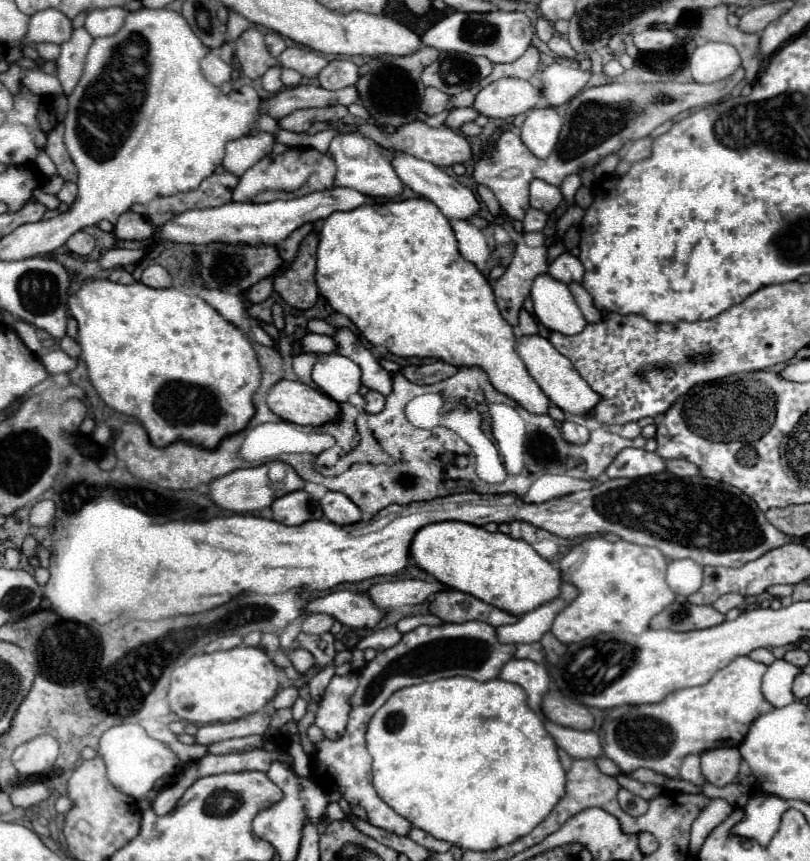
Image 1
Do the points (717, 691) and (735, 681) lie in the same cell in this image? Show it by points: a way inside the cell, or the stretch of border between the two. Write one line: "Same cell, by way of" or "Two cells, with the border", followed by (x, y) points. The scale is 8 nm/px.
Same cell, by way of (724, 683)

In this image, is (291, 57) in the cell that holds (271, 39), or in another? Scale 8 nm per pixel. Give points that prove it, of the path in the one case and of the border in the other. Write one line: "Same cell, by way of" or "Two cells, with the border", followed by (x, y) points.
Two cells, with the border (278, 59), (278, 56), (280, 56), (280, 54), (282, 54), (282, 52), (284, 52), (284, 50), (286, 50), (286, 48), (289, 45)

